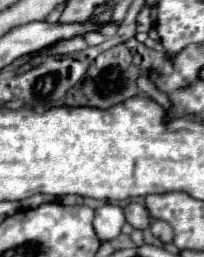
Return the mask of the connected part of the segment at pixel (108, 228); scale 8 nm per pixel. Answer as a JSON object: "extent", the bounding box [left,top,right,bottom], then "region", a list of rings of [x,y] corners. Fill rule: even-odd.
{"extent":[93,203,125,241],"region":[[[105,203],[99,209],[95,209],[93,227],[101,241],[111,241],[121,233],[121,227],[125,223],[123,209],[115,203]]]}

